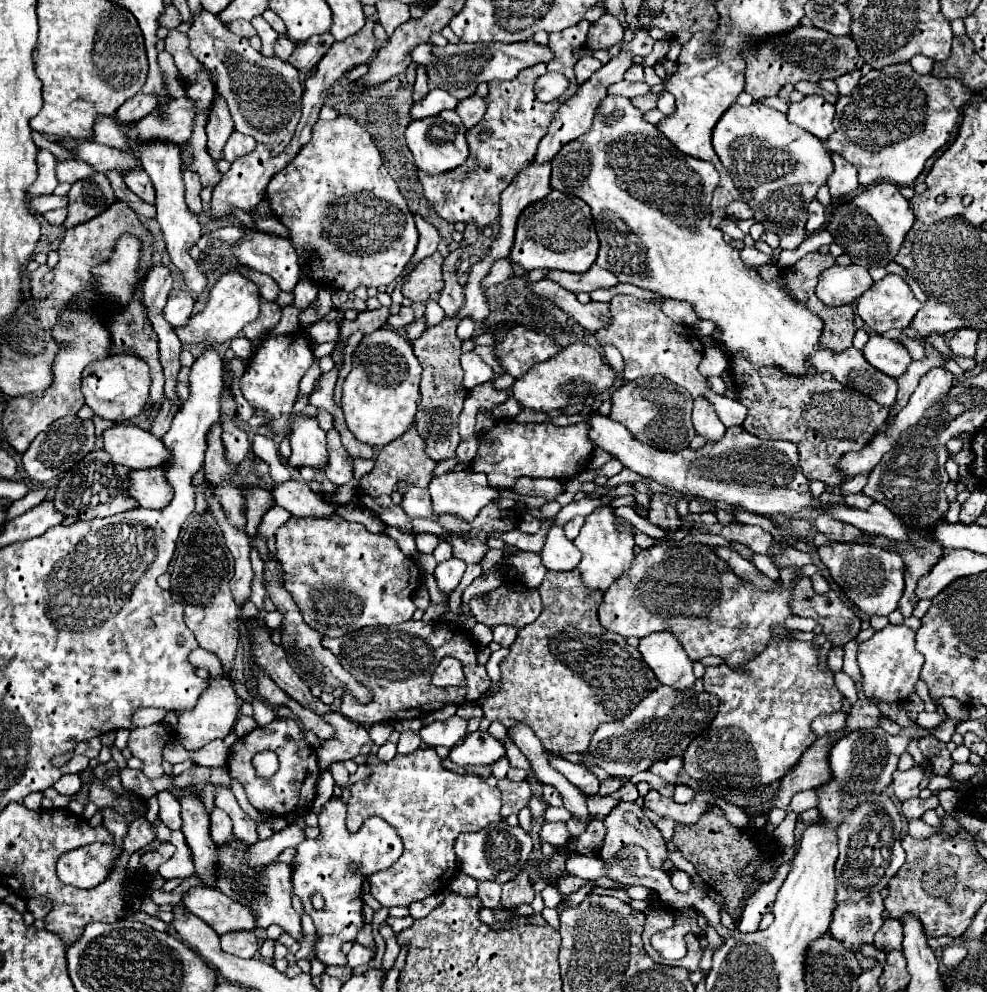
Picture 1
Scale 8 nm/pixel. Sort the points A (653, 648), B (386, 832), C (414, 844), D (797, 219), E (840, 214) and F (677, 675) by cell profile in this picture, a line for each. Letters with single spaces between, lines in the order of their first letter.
A F
B
C
D
E

